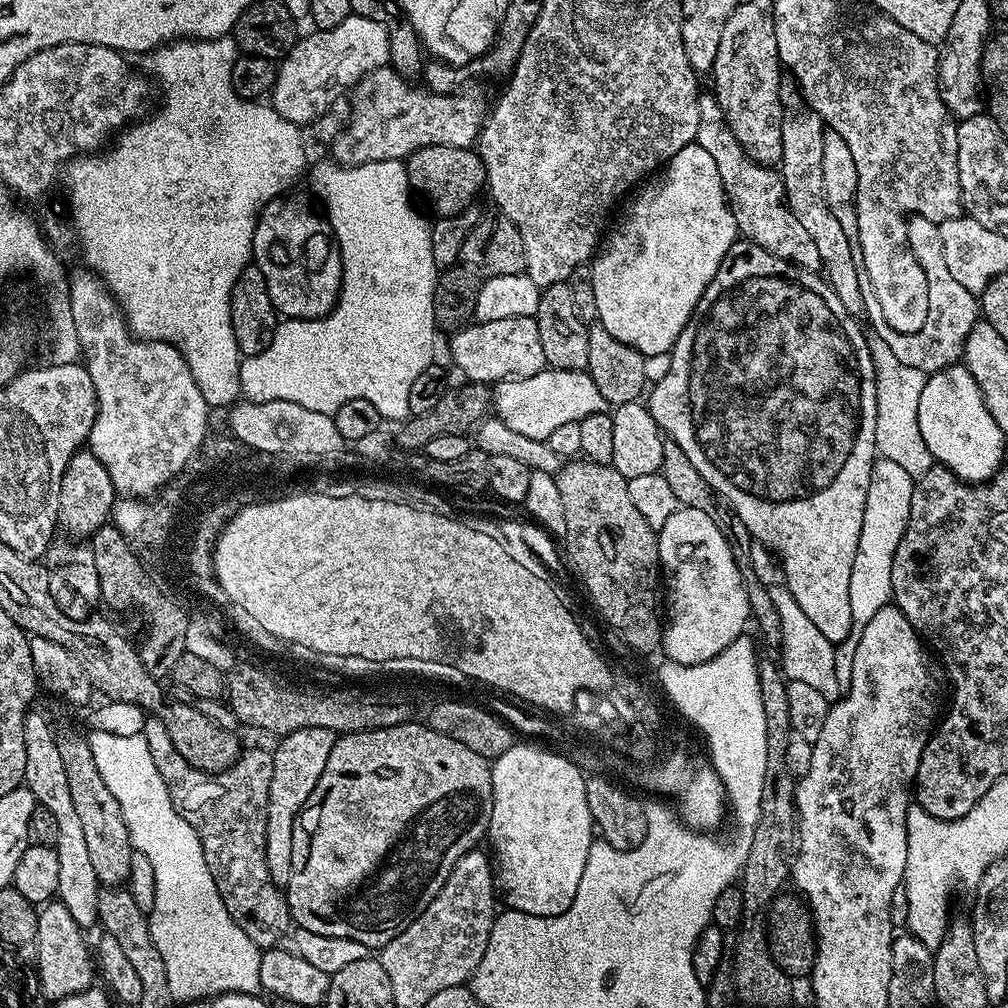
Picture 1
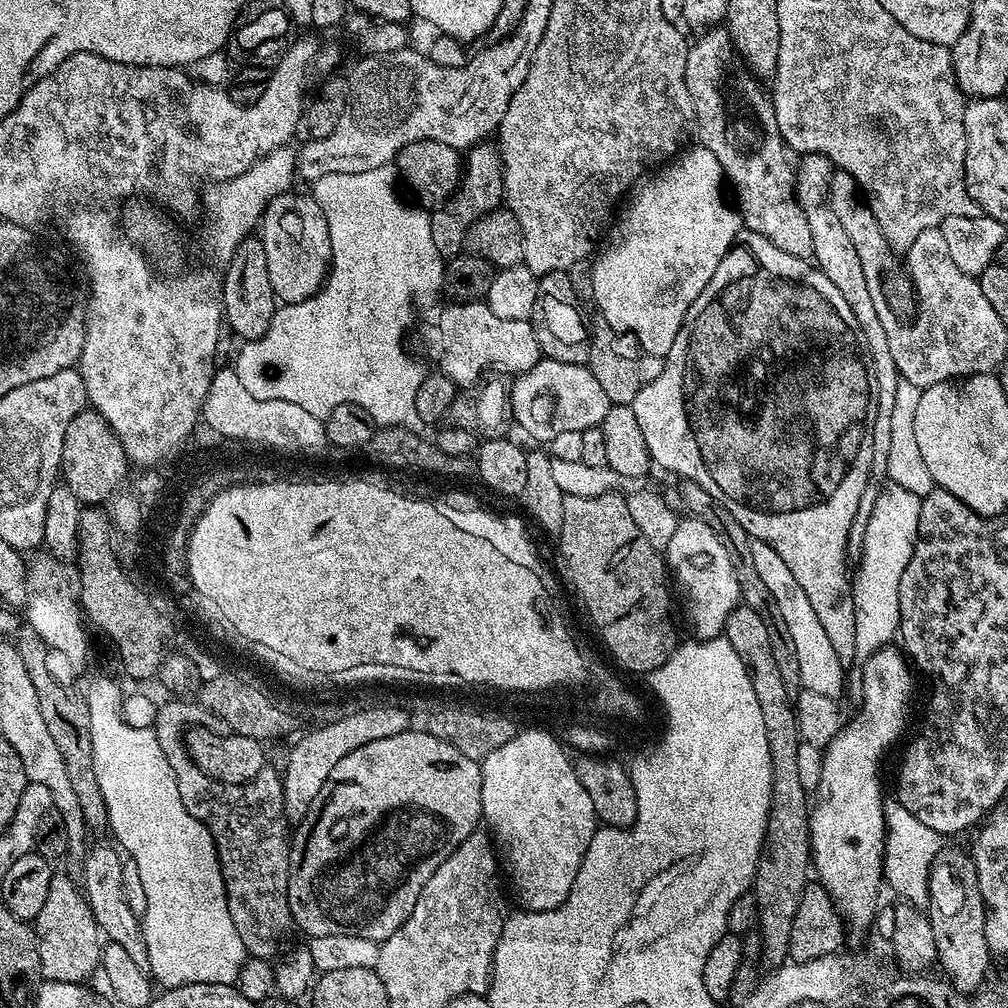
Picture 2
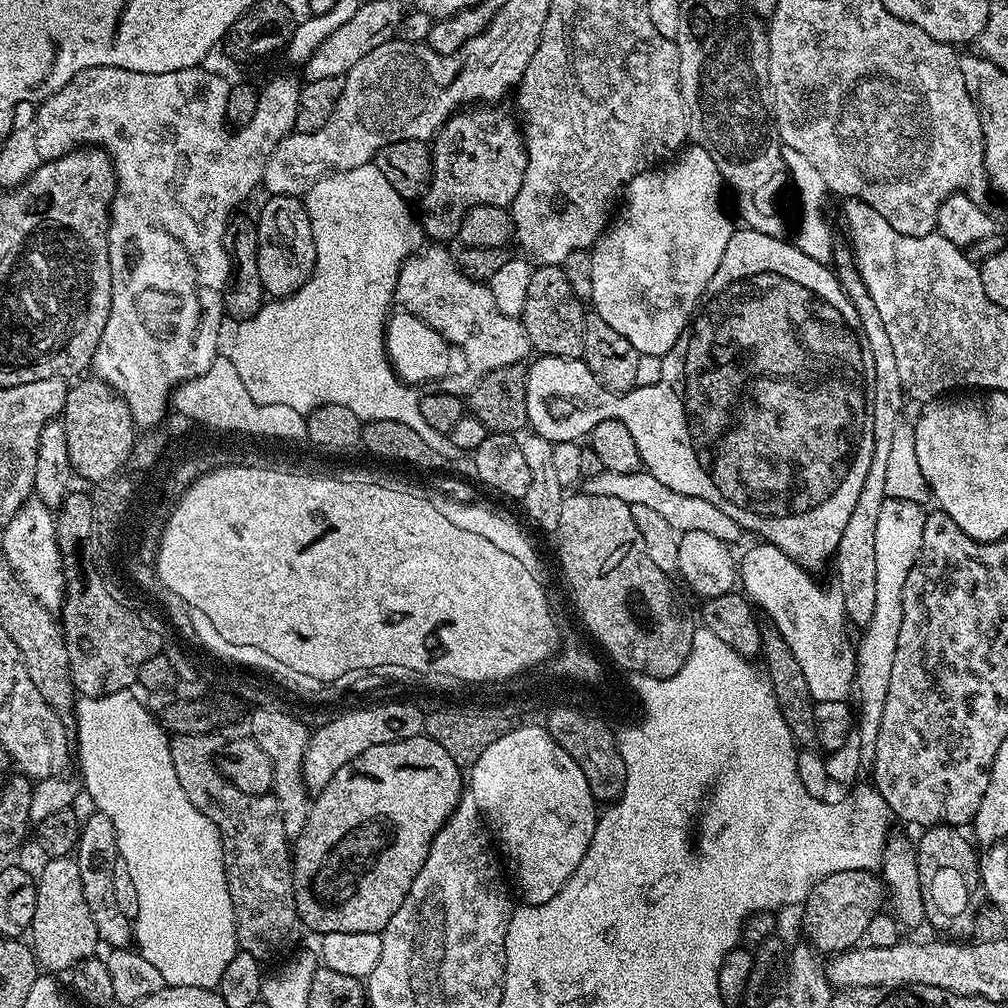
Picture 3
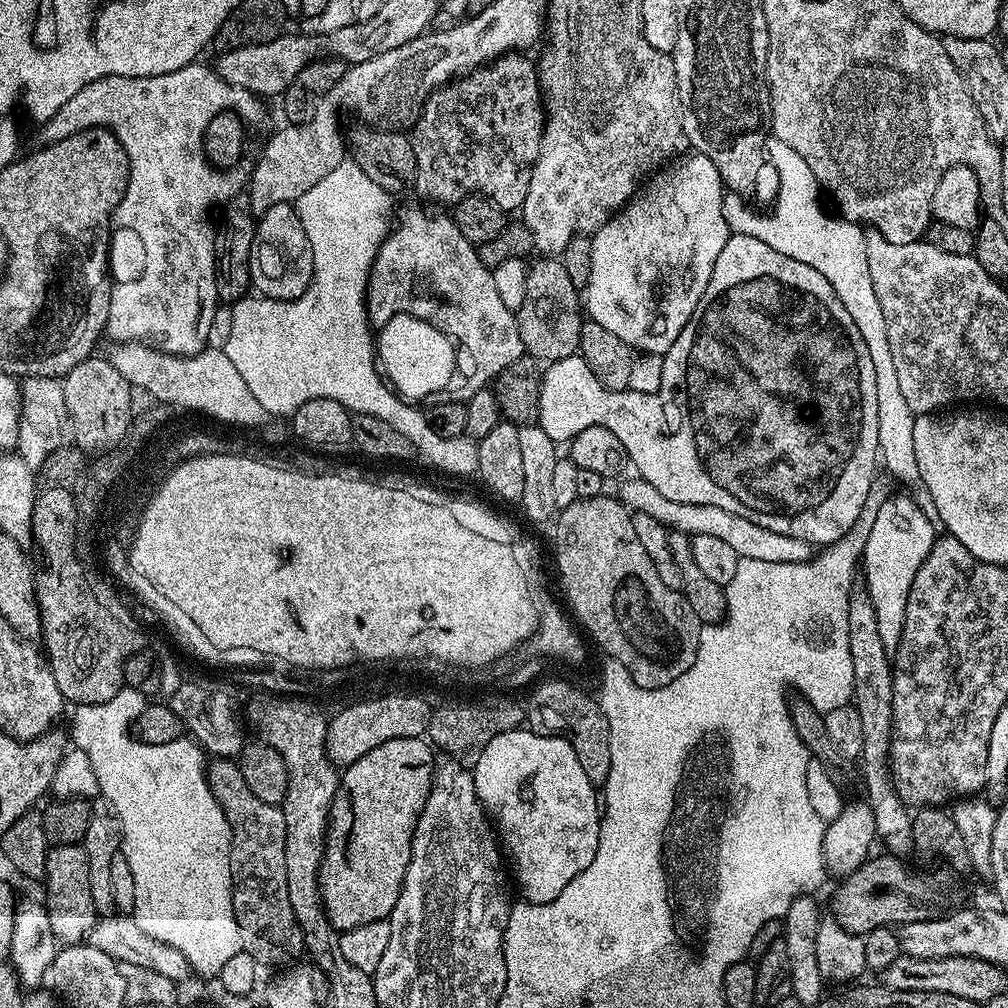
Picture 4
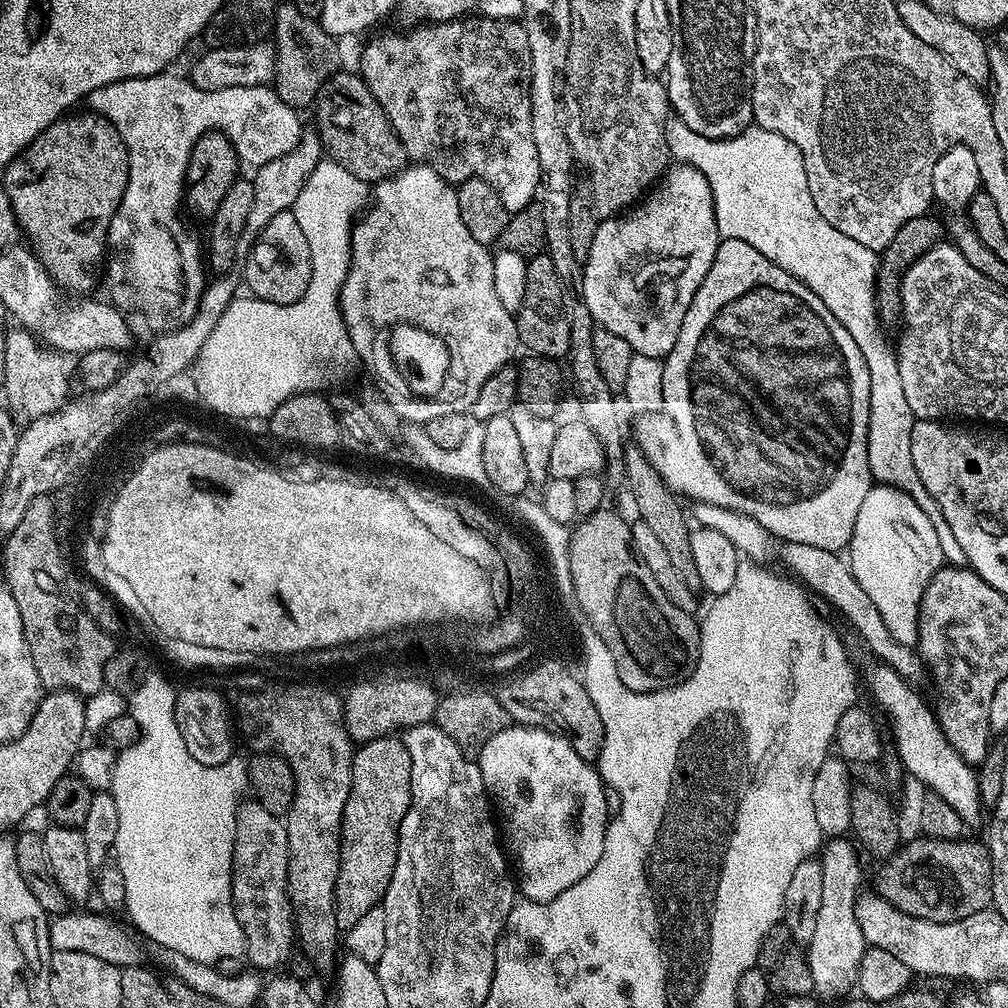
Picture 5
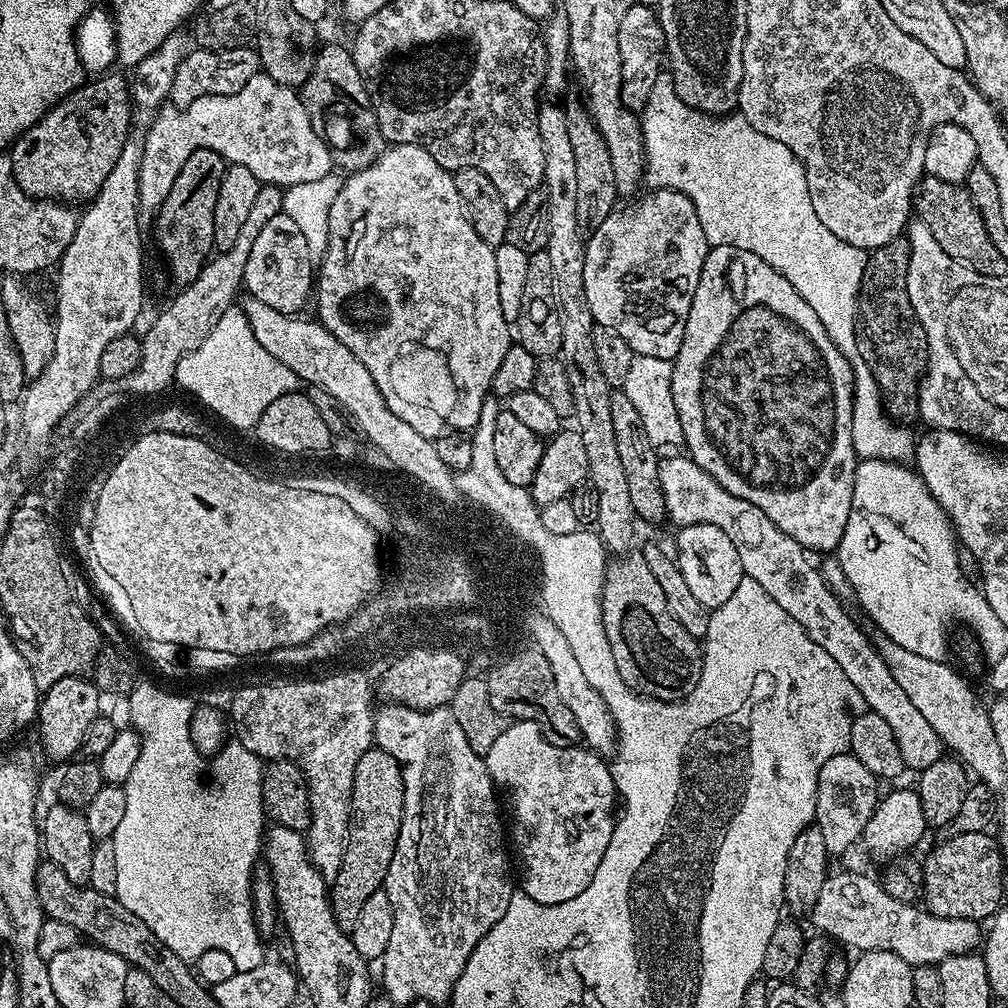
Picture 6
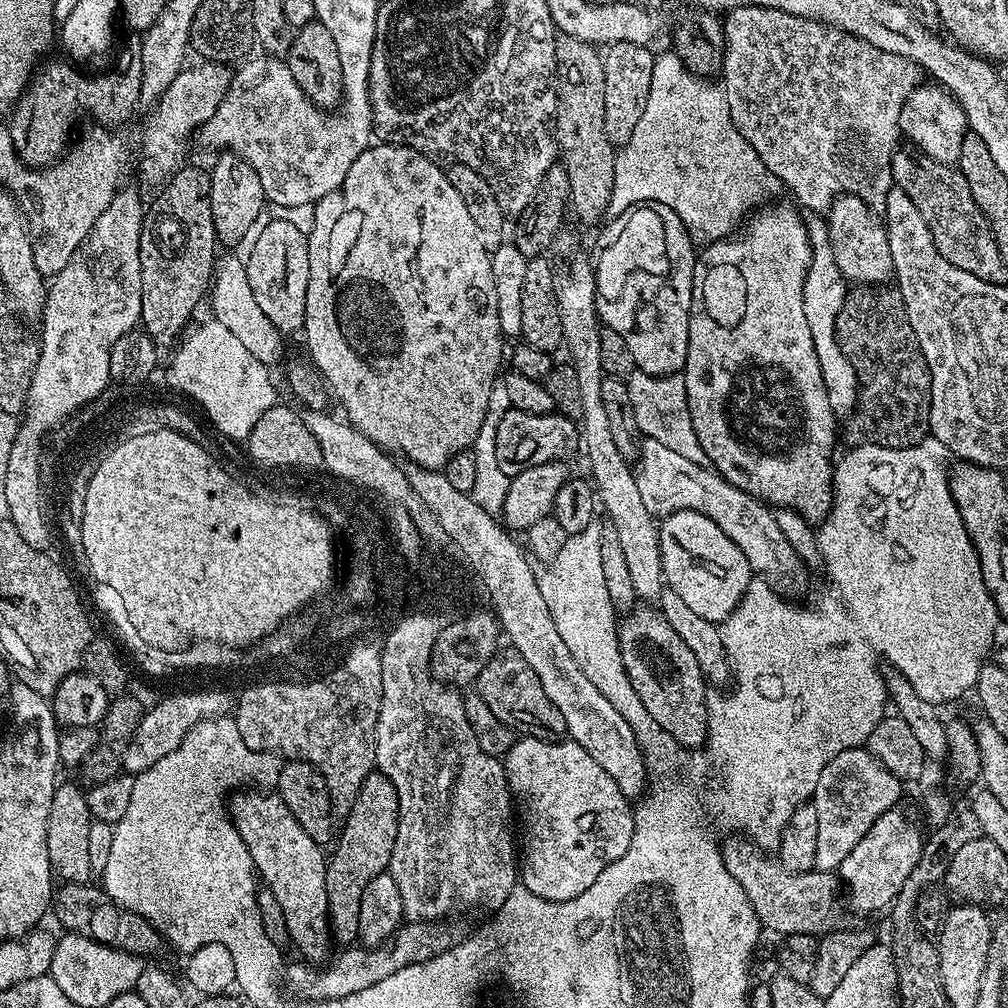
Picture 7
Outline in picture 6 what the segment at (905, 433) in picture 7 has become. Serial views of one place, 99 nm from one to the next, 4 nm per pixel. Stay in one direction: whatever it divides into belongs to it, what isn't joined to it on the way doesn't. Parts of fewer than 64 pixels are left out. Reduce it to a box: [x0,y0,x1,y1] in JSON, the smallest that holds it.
[857,236,928,420]

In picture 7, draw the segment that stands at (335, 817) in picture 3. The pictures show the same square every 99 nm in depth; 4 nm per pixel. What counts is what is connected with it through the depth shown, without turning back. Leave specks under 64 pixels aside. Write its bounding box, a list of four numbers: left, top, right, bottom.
[326,770,398,946]

